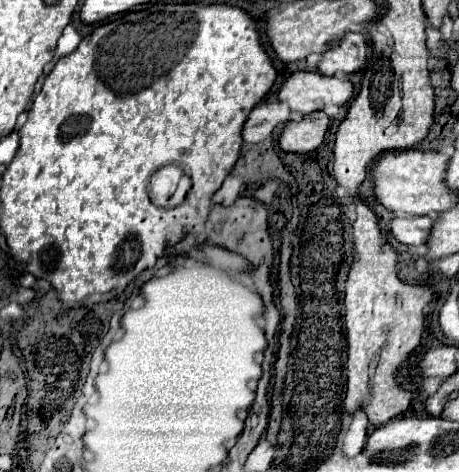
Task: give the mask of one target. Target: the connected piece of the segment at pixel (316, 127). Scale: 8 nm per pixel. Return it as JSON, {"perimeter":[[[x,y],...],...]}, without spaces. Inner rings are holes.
{"perimeter":[[[310,112],[302,120],[288,120],[278,136],[278,146],[284,152],[312,152],[324,142],[324,132],[330,126],[330,118],[324,112]]]}

